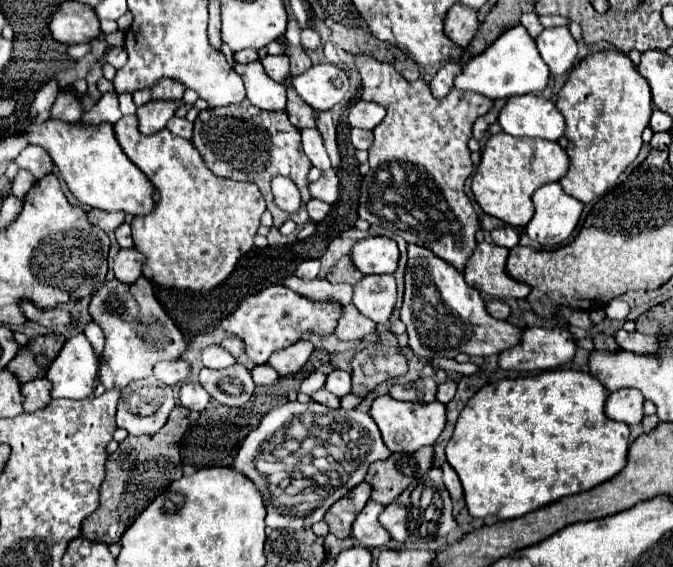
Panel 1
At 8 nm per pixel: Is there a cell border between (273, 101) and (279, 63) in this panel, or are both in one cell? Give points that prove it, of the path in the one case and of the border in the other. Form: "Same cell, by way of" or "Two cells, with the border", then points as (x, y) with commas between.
Two cells, with the border (261, 61), (262, 65), (264, 66), (264, 69), (266, 70), (266, 73), (272, 79), (274, 79), (274, 81), (279, 81), (280, 83), (287, 83)

